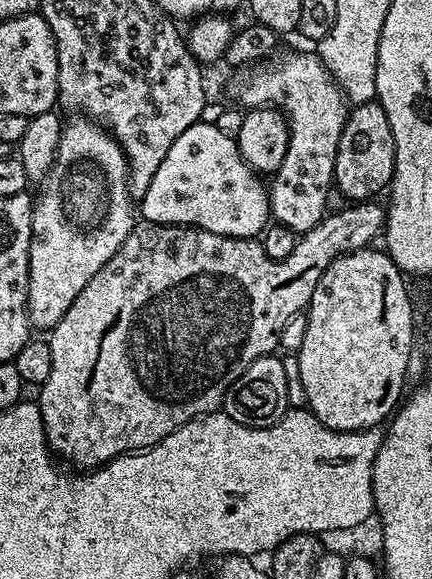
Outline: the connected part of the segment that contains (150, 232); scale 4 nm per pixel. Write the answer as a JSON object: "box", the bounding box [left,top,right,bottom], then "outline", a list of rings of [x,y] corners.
{"box":[39,199,387,471],"outline":[[[377,199],[359,201],[350,204],[350,209],[345,209],[342,213],[326,212],[325,217],[311,231],[298,236],[295,251],[291,251],[291,255],[287,255],[287,259],[282,261],[271,259],[257,239],[215,235],[211,231],[203,231],[191,225],[156,225],[154,221],[134,224],[119,251],[111,255],[111,259],[107,259],[107,263],[103,263],[99,271],[95,271],[87,287],[79,291],[75,303],[67,307],[67,315],[63,315],[63,319],[59,319],[59,323],[48,334],[51,375],[47,375],[47,379],[39,387],[39,404],[50,453],[62,462],[74,461],[79,467],[78,470],[92,471],[125,453],[136,453],[150,449],[152,445],[161,444],[164,437],[176,434],[178,427],[191,419],[218,412],[224,406],[225,396],[229,394],[235,379],[239,379],[239,375],[243,375],[243,371],[247,371],[251,363],[261,357],[270,356],[278,348],[283,327],[287,327],[287,319],[291,319],[291,315],[308,310],[311,295],[323,271],[331,267],[333,260],[343,253],[354,253],[356,249],[372,246],[376,242],[373,240],[382,236],[387,209],[379,202]]]}

